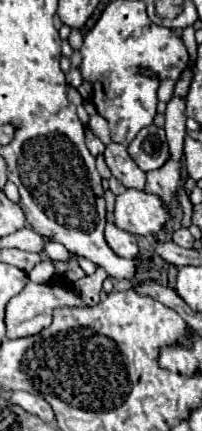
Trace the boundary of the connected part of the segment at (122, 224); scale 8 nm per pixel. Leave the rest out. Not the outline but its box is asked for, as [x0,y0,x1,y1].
[114,188,172,236]

